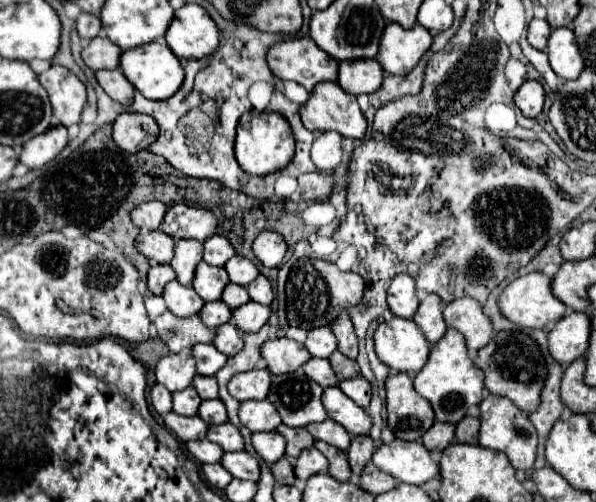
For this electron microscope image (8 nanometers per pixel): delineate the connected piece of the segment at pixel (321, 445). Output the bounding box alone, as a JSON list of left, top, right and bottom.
[314,442,350,482]

